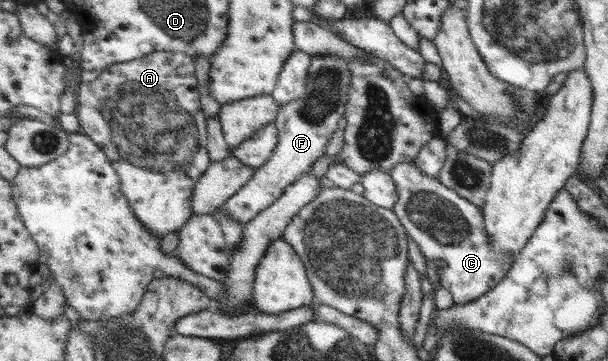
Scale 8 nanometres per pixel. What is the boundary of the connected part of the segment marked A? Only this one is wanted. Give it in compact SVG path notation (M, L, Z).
M158 51L135 61L116 63L107 66L104 72L95 81L86 83L79 81L76 87L75 97L75 112L81 125L80 133L86 134L88 137L92 138L98 146L103 148L104 153L106 153L108 159L111 160L114 168L116 168L116 173L120 175L121 190L127 196L136 216L140 218L140 221L142 221L156 237L162 238L164 235L168 235L168 233L178 233L178 231L190 221L192 215L194 215L192 197L196 183L204 173L207 173L212 162L207 148L207 142L209 141L207 128L208 117L204 113L203 103L200 98L199 78L195 58L183 52Z

